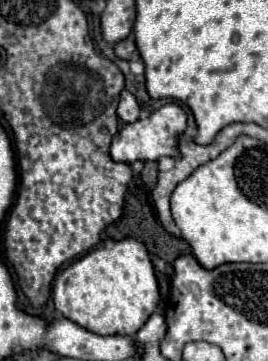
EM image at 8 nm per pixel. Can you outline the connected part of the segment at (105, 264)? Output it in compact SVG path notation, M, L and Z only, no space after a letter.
M124 238L106 240L64 268L54 280L52 298L64 318L94 334L134 336L158 306L160 292L146 246L134 238Z

